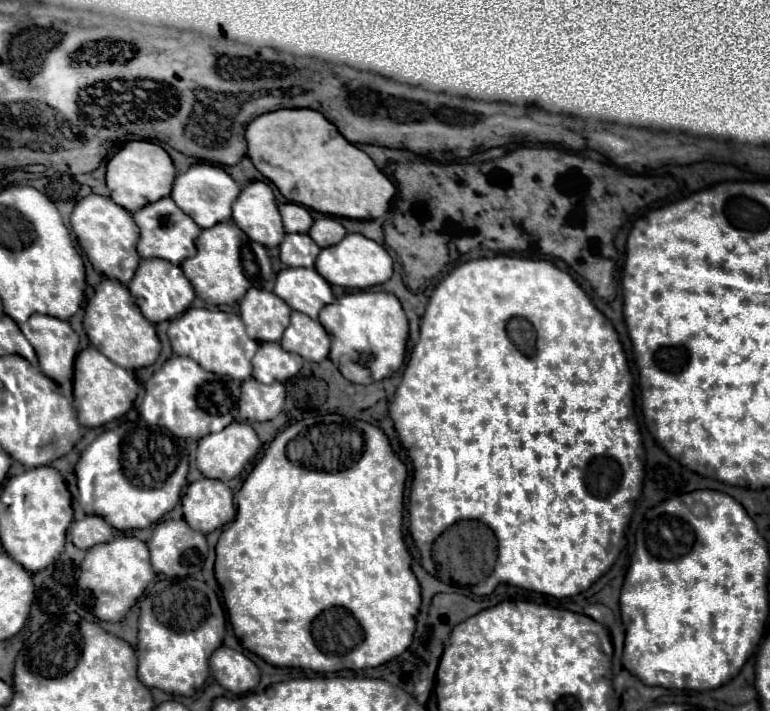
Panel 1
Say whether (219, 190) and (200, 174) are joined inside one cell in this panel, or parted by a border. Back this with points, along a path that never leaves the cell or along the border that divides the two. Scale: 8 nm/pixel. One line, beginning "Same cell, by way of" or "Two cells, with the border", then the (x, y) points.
Same cell, by way of (213, 180)

